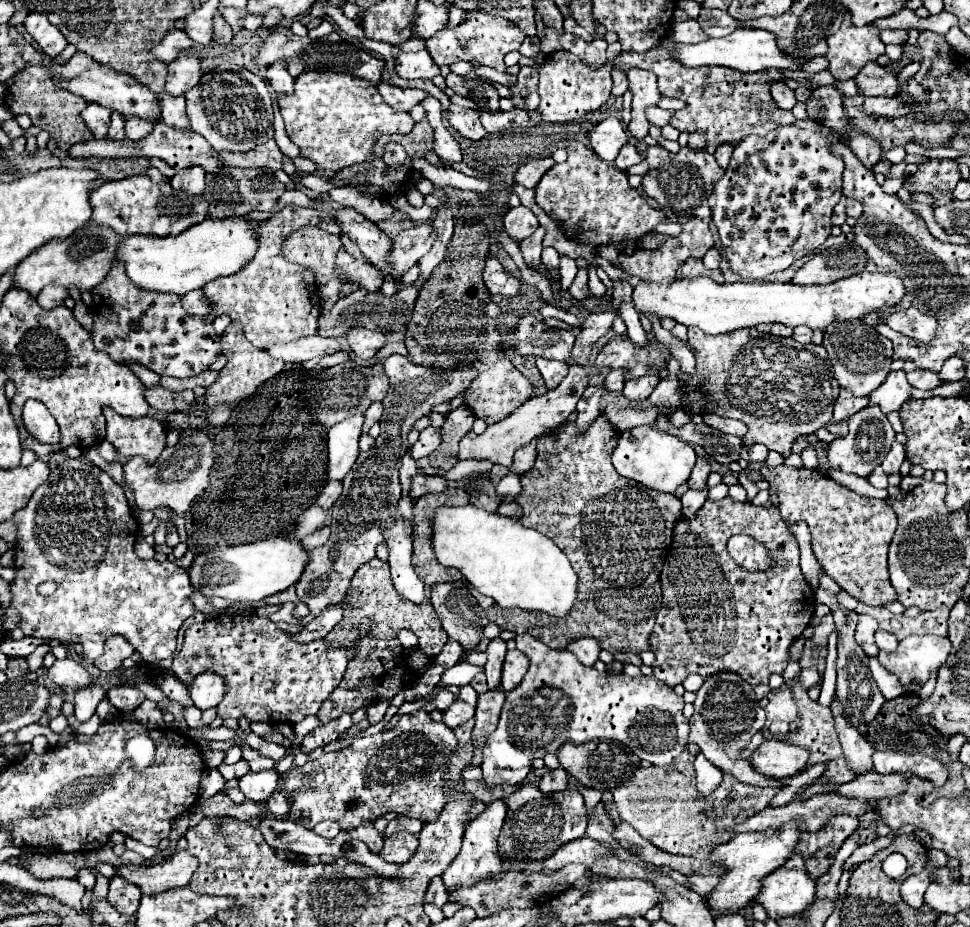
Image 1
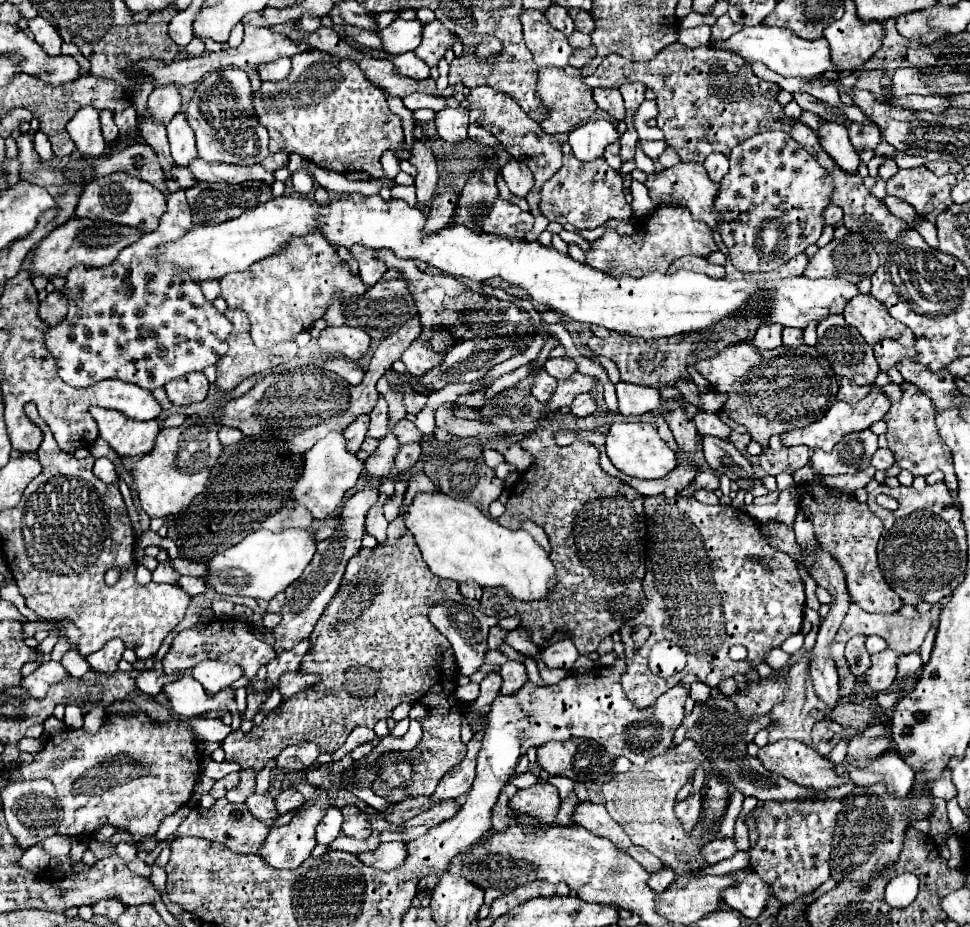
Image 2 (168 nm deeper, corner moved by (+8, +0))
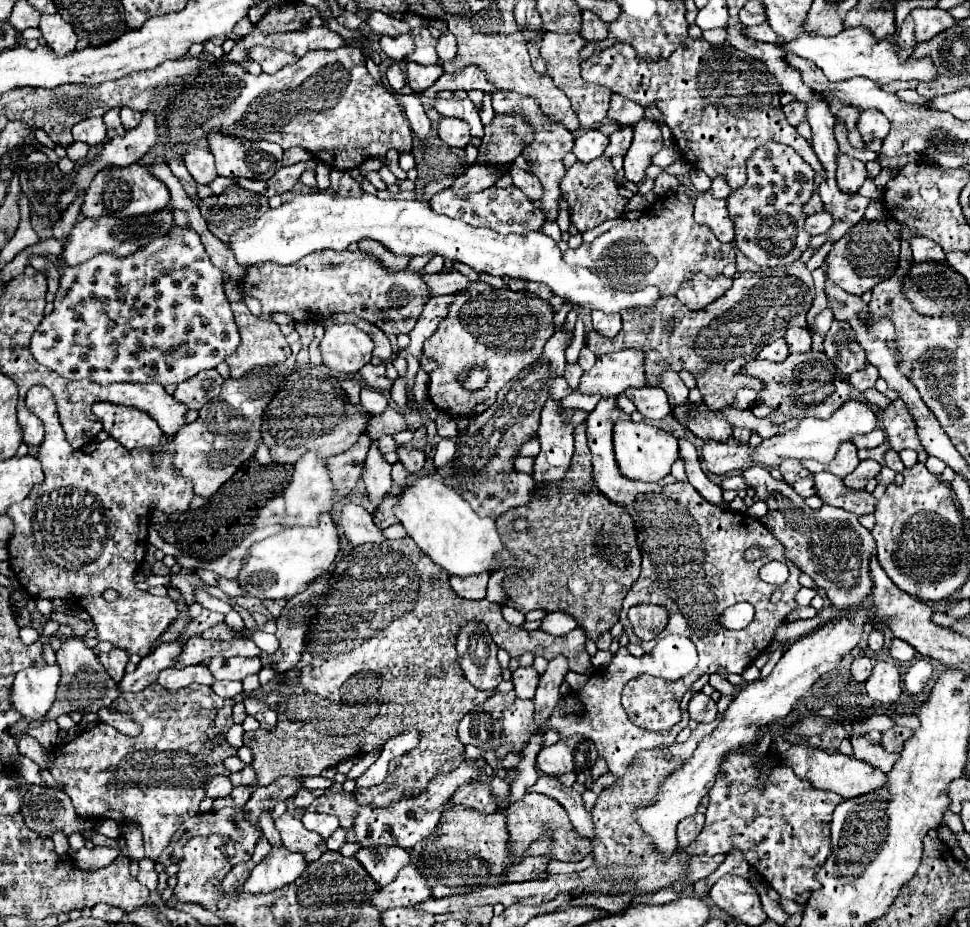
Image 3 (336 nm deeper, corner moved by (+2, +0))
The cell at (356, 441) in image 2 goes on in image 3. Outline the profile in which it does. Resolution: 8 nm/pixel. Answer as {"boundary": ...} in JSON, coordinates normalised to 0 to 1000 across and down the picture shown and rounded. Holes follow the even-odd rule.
{"boundary":[[[375,466],[363,483],[359,483],[357,488],[342,492],[338,496],[340,513],[342,513],[348,537],[357,535],[367,524],[367,520],[373,511],[373,496],[377,496],[377,488],[381,485],[381,479],[384,479],[384,475]]]}

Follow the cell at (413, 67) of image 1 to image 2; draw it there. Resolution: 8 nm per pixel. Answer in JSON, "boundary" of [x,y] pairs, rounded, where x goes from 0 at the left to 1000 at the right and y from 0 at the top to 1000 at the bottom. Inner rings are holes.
{"boundary":[[[416,56],[416,58],[410,58],[404,63],[406,71],[408,71],[408,78],[421,82],[421,84],[427,84],[427,86],[437,86],[437,84],[443,84],[443,73],[427,58],[427,56]]]}

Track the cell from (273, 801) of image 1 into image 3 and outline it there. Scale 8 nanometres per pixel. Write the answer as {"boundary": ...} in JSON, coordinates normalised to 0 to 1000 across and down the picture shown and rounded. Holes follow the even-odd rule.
{"boundary":[[[309,850],[303,859],[301,859],[301,863],[303,863],[303,867],[307,869],[307,872],[315,872],[324,861],[328,861],[328,859],[332,859],[334,857],[334,852],[318,852],[318,850]]]}

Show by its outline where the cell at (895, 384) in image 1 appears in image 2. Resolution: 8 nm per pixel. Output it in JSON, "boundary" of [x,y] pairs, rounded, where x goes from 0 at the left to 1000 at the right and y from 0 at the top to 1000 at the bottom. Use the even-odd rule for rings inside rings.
{"boundary":[[[901,416],[899,423],[897,423],[895,427],[891,427],[887,434],[874,436],[874,434],[864,431],[864,434],[858,436],[858,440],[856,440],[845,453],[829,460],[829,462],[819,462],[819,464],[812,464],[812,466],[804,468],[804,475],[806,475],[806,481],[808,481],[808,483],[829,479],[829,481],[833,481],[833,483],[837,483],[837,485],[845,483],[845,485],[849,485],[849,488],[858,488],[858,483],[868,475],[868,470],[897,462],[901,455],[909,453],[909,449],[915,444],[915,440],[918,440],[915,427],[909,425],[907,419]]]}

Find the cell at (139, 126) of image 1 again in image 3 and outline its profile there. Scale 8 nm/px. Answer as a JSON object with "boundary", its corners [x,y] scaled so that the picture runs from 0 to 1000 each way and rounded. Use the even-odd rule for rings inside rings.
{"boundary":[[[126,117],[126,134],[130,140],[136,140],[144,134],[144,127],[146,127],[146,121],[140,121],[140,119],[134,119],[134,117]]]}

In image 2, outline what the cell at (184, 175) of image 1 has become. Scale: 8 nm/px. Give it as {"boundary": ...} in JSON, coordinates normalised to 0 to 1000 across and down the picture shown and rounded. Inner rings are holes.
{"boundary":[[[190,205],[173,211],[173,227],[161,248],[151,250],[140,263],[128,268],[122,278],[107,287],[78,287],[68,298],[68,309],[62,317],[70,324],[70,339],[58,352],[45,358],[45,373],[56,384],[60,406],[78,419],[91,419],[109,408],[122,408],[142,414],[144,419],[159,421],[171,412],[186,408],[194,401],[210,399],[225,391],[235,380],[235,360],[239,350],[214,326],[206,313],[206,306],[192,293],[186,293],[179,285],[163,280],[163,265],[184,259],[198,246],[198,231],[192,218]]]}

